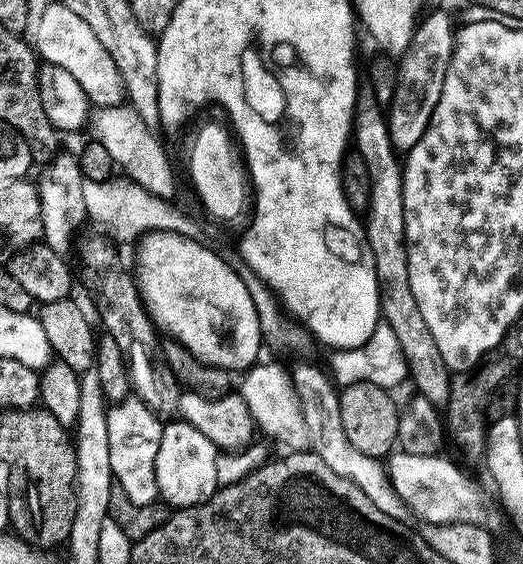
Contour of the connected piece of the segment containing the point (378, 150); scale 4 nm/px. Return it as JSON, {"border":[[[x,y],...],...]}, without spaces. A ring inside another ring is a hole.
{"border":[[[371,97],[360,98],[353,124],[353,147],[364,159],[371,178],[371,204],[365,230],[379,282],[379,310],[382,322],[391,326],[393,334],[397,336],[397,345],[401,345],[401,353],[408,361],[408,368],[413,372],[412,377],[415,371],[413,379],[420,394],[431,403],[443,405],[449,397],[452,372],[441,357],[441,349],[437,349],[437,341],[433,341],[433,332],[429,325],[425,325],[425,317],[421,317],[417,297],[413,297],[413,289],[409,285],[403,167],[387,129],[388,120],[385,118],[384,108]]]}

